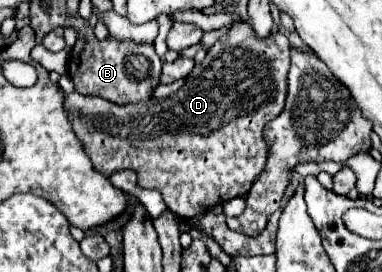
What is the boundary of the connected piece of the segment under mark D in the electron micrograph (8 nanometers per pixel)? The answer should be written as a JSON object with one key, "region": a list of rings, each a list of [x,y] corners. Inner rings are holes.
{"region":[[[239,22],[207,50],[205,60],[195,64],[185,84],[163,100],[115,104],[105,98],[73,92],[67,94],[65,106],[75,134],[85,142],[85,150],[99,172],[111,176],[113,172],[133,170],[137,174],[137,186],[159,190],[167,208],[175,216],[189,220],[221,202],[245,196],[251,182],[265,168],[267,142],[263,142],[263,128],[283,110],[289,50],[291,44],[283,32],[269,36],[269,40],[257,40],[249,22]]]}

